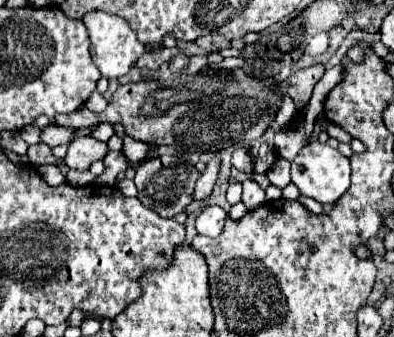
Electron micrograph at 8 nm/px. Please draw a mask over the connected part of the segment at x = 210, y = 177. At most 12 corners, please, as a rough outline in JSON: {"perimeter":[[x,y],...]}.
{"perimeter":[[218,159],[208,161],[206,171],[196,181],[194,197],[204,199],[212,193]]}

